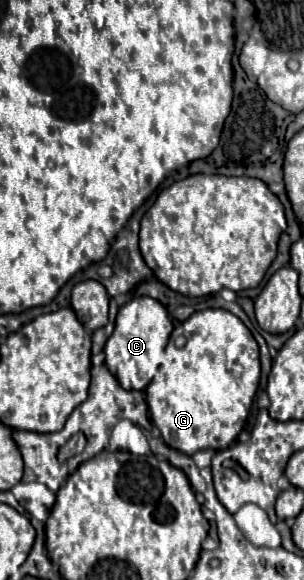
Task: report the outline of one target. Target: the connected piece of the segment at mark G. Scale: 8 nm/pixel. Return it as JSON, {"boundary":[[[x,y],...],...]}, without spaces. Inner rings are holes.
{"boundary":[[[214,308],[200,310],[174,328],[170,342],[164,350],[164,356],[166,360],[162,368],[146,388],[148,410],[152,422],[162,434],[162,440],[170,448],[180,450],[188,456],[206,448],[212,450],[228,448],[244,428],[260,380],[258,344],[252,338],[250,330],[242,324],[238,316],[234,316],[228,310],[214,310]]]}

